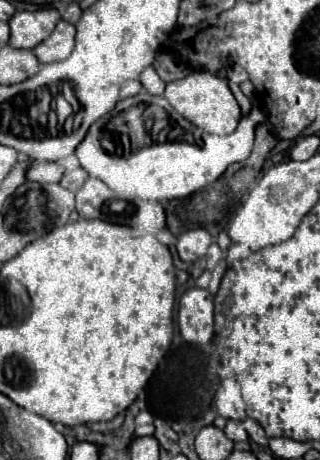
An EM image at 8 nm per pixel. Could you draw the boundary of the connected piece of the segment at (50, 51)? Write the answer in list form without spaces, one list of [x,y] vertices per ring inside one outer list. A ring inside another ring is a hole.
[[[59,20],[51,36],[33,48],[33,54],[39,58],[39,62],[55,62],[65,60],[71,54],[73,46],[75,46],[75,26],[65,20]]]

